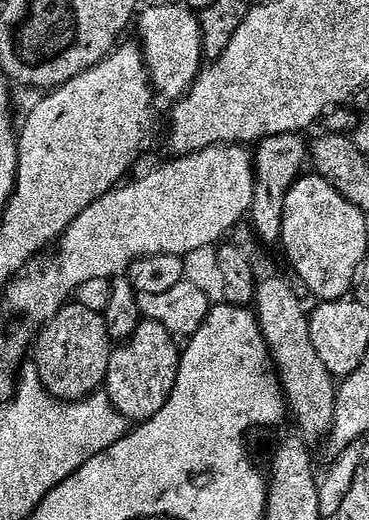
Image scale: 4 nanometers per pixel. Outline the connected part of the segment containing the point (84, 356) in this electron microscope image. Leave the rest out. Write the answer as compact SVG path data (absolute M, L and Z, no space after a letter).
M68 301L41 324L38 340L32 343L32 361L36 365L36 373L42 384L58 399L84 399L87 395L99 390L106 382L108 357L112 350L112 341L106 332L104 317L101 311L93 311L85 305Z

